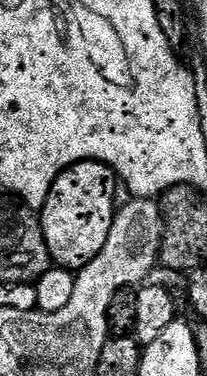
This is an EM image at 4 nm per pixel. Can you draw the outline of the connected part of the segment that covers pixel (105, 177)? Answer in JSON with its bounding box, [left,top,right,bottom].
[38,162,118,272]

